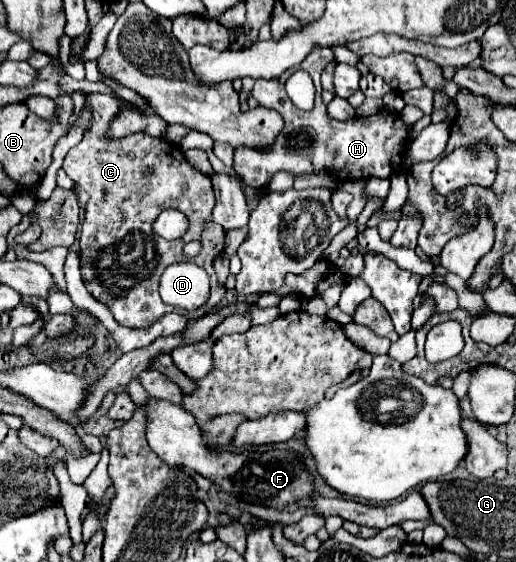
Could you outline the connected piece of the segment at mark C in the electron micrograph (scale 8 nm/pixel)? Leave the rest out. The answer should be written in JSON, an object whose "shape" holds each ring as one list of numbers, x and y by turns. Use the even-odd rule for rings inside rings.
{"shape":[[92,94,92,108,94,108,94,120,92,126,86,130,84,138,80,140,80,144,76,144,64,158,64,170,66,174,84,190,88,190,90,198,86,202,84,208,84,222,82,222,82,234,80,234,80,242,82,242,82,278,86,282,86,288,96,294,96,300,106,304,108,310,112,312,112,316,116,318,118,324,128,326,128,328,148,328,156,322,158,316,166,314,166,312,176,312,174,308,166,308,166,304,162,302,160,294,158,294,158,282,162,272,174,264,174,262,186,262,190,258,186,258,182,254,182,246,190,240,202,240,202,250,200,254,194,258,196,264,200,264,204,270,208,270,210,276,210,300,207,300,206,306,212,309,222,302,222,298,226,296,226,286,222,286,216,278,216,272,212,268,212,260,222,254,224,250,224,240,226,240,226,230,220,226,204,226,210,220,212,208,214,208,214,188,212,188,212,180,208,176,204,176,202,172,194,170,182,150,164,140,164,138,152,138,148,134,130,134,126,138,120,138,118,142,106,142,104,140,104,130,110,124,110,120,114,118,114,114,118,112,118,102,108,96,108,94],[166,208,178,208,182,210,188,220,190,220,190,230,180,238,180,240,164,240,158,234,152,232,152,224,156,220,156,216,166,210]]}

